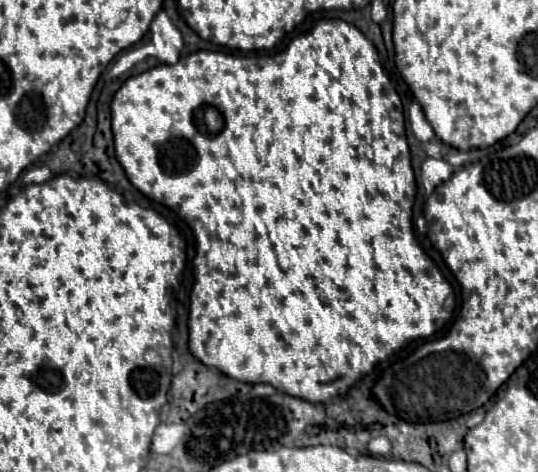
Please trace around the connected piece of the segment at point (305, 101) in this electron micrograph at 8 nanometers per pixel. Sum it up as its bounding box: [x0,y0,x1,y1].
[112,19,454,403]

